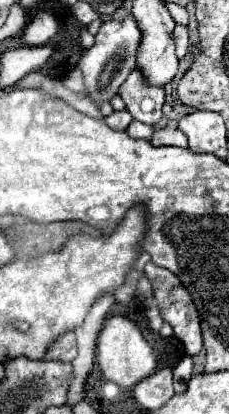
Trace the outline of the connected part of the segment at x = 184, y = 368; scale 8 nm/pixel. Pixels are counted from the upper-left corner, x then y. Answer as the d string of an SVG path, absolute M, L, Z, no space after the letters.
M183 359L175 369L173 369L173 379L175 379L175 393L183 393L187 389L187 383L193 375L193 361Z

